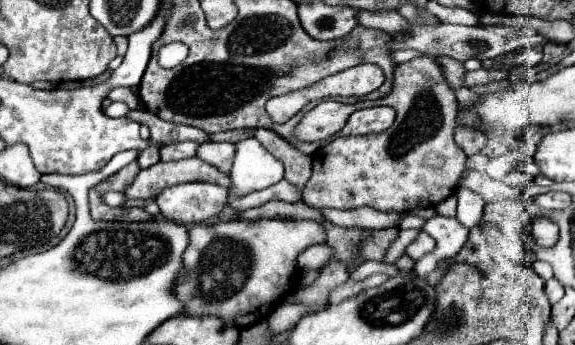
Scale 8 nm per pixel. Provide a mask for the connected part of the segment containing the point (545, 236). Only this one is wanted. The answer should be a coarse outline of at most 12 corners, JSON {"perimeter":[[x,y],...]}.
{"perimeter":[[534,216],[528,232],[542,248],[558,242],[558,224]]}

